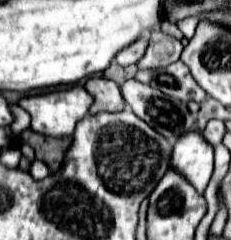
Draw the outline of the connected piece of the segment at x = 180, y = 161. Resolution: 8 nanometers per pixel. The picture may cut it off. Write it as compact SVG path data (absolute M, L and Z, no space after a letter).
M187 133L179 137L171 153L171 169L183 175L199 195L207 187L213 173L213 147L201 133Z

